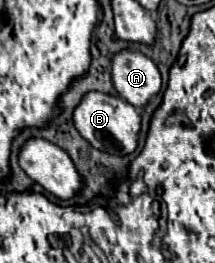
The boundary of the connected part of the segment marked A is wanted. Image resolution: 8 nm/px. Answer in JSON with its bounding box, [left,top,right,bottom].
[112,50,162,108]

